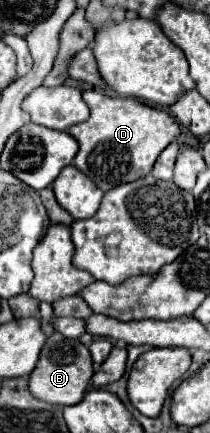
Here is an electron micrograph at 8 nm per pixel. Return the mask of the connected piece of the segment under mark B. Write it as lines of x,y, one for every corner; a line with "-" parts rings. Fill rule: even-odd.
54,332
52,336
48,336
40,352
40,360
30,374
30,392
38,400
44,400
50,404
60,404
60,406
78,404
86,392
86,386
92,374
94,374
94,368
92,368
90,350
80,340
68,340
64,334

